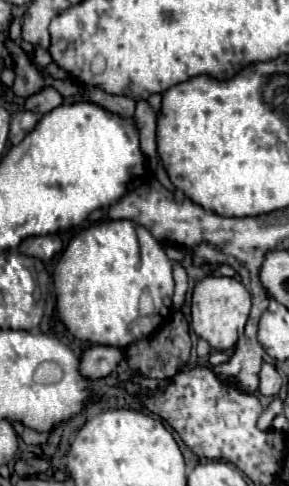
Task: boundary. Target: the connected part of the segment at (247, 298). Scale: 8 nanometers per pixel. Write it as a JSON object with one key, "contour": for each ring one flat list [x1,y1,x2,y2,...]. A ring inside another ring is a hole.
{"contour":[[207,276,199,280,193,288,191,298,191,326,193,332,207,340,215,350,231,350,244,334,247,316,251,310,251,294,235,278,215,278]]}

